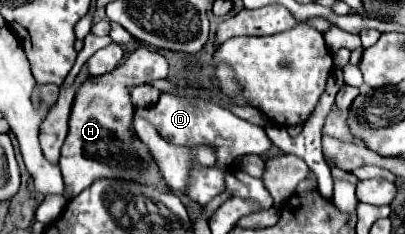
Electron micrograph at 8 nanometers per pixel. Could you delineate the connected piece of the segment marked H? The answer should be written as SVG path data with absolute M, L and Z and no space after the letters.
M139 46L113 72L107 72L97 78L89 76L77 88L69 116L69 132L59 158L69 200L101 178L123 178L129 182L157 188L159 192L171 192L149 146L141 142L133 130L135 106L131 102L131 88L167 78L167 72L169 64L163 54Z

